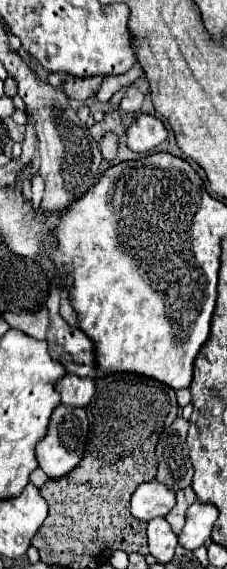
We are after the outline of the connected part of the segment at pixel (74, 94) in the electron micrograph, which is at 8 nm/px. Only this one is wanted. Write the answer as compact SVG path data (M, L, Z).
M55 72L55 74L49 74L47 80L49 80L49 84L61 88L69 98L87 100L87 98L91 98L99 90L103 78L99 78L99 76L75 78L75 76L65 74L65 72Z

